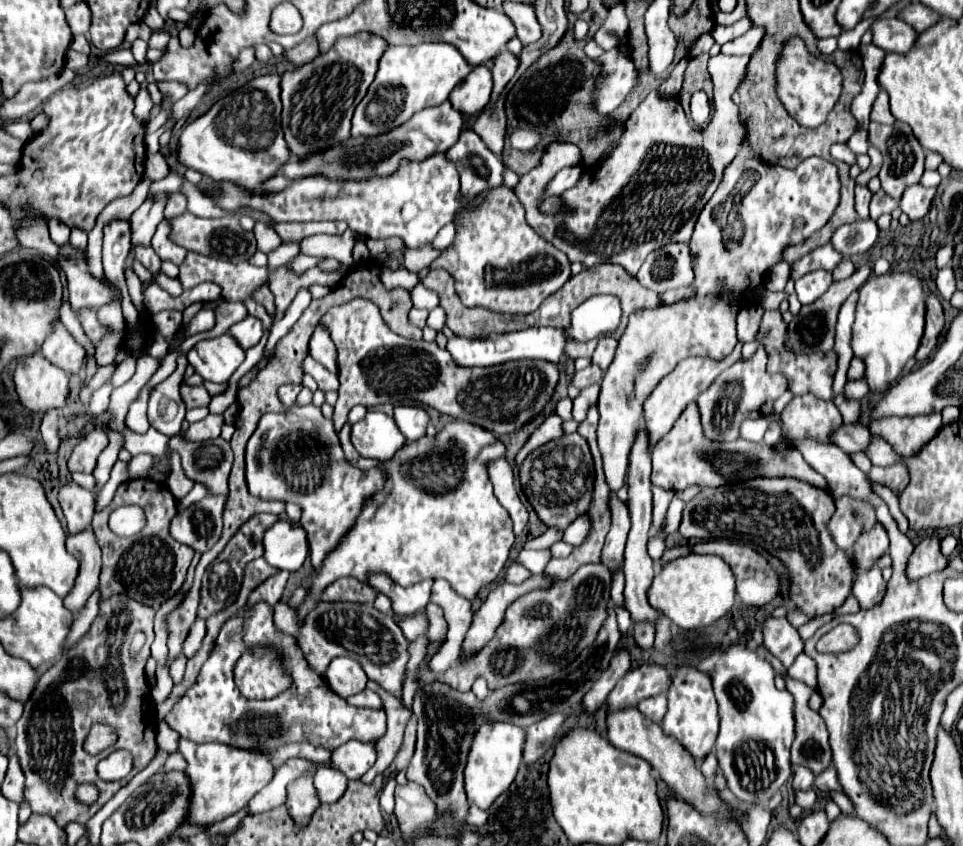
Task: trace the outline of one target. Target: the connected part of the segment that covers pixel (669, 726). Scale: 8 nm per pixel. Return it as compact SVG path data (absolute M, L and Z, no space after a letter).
M692 668L676 670L672 674L672 686L666 696L668 696L668 712L662 720L664 732L674 736L692 754L692 758L696 758L696 762L704 760L714 746L714 740L718 736L718 726L720 726L718 704L716 704L708 674Z

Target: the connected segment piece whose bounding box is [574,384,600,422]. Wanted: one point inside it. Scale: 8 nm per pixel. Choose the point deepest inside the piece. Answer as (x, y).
(587, 399)

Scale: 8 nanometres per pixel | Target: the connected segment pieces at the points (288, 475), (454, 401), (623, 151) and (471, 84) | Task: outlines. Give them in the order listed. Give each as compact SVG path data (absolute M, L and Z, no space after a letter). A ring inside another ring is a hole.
M292 406L286 412L280 414L264 414L260 418L252 438L248 440L246 446L246 482L248 482L248 492L252 496L258 496L262 500L282 500L282 502L294 502L302 508L302 528L308 534L308 544L310 544L310 560L314 566L324 560L324 554L336 546L336 542L342 538L346 530L350 530L350 524L356 520L364 498L372 496L376 490L382 488L384 476L380 468L370 468L368 472L360 472L358 468L348 466L344 452L340 448L338 436L330 432L320 432L320 442L318 444L314 438L316 434L316 406ZM266 432L266 444L260 450L260 436ZM256 458L260 458L260 468L256 466Z
M356 298L344 306L334 306L330 308L322 324L328 328L336 350L338 350L338 378L340 378L340 392L338 392L338 402L334 406L334 416L332 422L336 426L336 432L346 424L346 416L352 406L362 404L366 408L378 406L378 404L400 404L400 402L420 402L424 406L430 406L438 410L440 414L448 414L458 420L466 420L470 424L476 424L484 430L498 432L498 434L510 434L518 432L526 424L530 424L542 410L544 404L550 402L550 398L556 392L558 386L558 366L550 362L540 362L540 360L514 360L490 368L466 368L466 366L456 366L454 358L448 354L448 350L442 350L436 346L436 342L414 342L408 338L402 338L394 334L386 322L380 316L378 306L374 306L368 300Z
M718 54L710 58L708 72L714 82L714 114L708 126L700 130L688 124L680 100L672 98L664 102L658 92L648 94L626 120L620 144L598 164L588 166L578 184L560 196L570 208L566 214L542 214L536 200L556 172L566 166L578 166L582 156L576 144L548 144L540 164L524 174L514 188L526 206L526 222L572 262L582 262L588 268L596 264L620 264L632 276L636 276L652 250L672 242L690 242L700 210L716 192L728 162L736 158L744 140L744 124L730 96L740 84L746 64L748 56Z
M484 64L474 66L468 78L464 78L464 82L452 90L448 100L462 114L478 114L490 102L490 94L492 94L492 74L488 64Z

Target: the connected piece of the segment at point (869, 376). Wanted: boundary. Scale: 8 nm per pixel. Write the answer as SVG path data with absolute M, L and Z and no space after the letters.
M908 272L870 276L860 288L856 320L852 324L852 352L866 366L864 380L870 390L886 390L902 374L904 364L914 358L924 332L924 290L920 278Z

